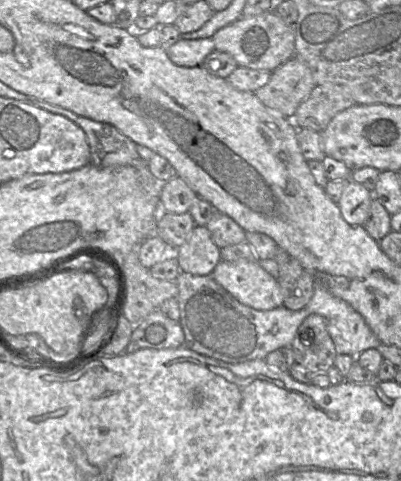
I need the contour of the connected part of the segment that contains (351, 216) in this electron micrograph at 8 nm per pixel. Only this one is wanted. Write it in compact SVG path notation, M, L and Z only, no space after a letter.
M349 179L338 202L344 220L350 225L363 226L373 198L371 191Z

